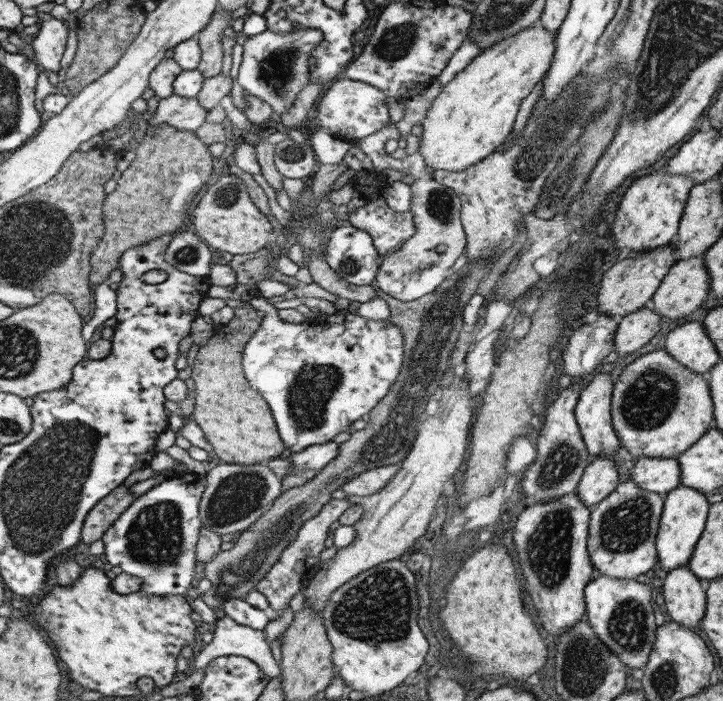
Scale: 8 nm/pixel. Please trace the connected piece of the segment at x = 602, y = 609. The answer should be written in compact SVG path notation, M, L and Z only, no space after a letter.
M595 573L583 589L586 623L627 668L642 668L654 643L659 617L651 609L649 585Z

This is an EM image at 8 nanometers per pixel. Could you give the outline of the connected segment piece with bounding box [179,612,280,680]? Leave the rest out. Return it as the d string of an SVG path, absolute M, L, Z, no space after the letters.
M220 612L217 614L217 618L212 625L212 639L211 642L205 644L205 646L195 655L195 658L189 662L189 668L187 672L179 675L180 678L185 678L188 674L195 672L198 668L204 668L204 666L213 658L217 656L243 656L254 662L263 674L268 676L268 680L279 676L280 668L279 664L275 662L275 658L271 655L269 645L265 642L265 636L263 635L263 629L255 630L248 626L243 626L238 622L235 622L232 618Z

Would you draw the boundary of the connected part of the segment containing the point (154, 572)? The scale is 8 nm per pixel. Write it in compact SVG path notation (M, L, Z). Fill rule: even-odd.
M194 471L194 480L185 480L187 476L175 474L168 476L155 484L145 493L139 495L133 502L128 504L117 520L107 527L101 535L104 544L105 561L111 566L117 565L122 572L131 576L136 576L142 584L140 590L146 595L164 597L167 595L185 594L185 590L191 586L191 580L195 574L195 545L198 539L198 532L201 521L199 521L198 506L204 491L204 486L200 483L200 477Z

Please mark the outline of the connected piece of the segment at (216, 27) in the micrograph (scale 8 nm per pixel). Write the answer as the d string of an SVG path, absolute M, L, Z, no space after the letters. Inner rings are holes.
M216 7L212 11L209 22L198 32L195 40L200 49L200 59L196 69L204 79L211 78L221 68L222 32L230 26L231 13Z

